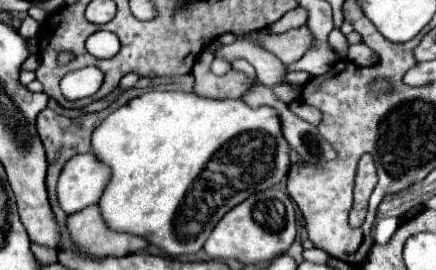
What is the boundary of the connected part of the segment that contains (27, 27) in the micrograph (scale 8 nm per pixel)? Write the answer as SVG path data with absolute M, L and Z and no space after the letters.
M27 16L27 18L23 20L23 24L21 24L19 34L21 34L21 36L27 40L27 38L37 36L37 32L39 32L39 22L35 22L31 16Z

